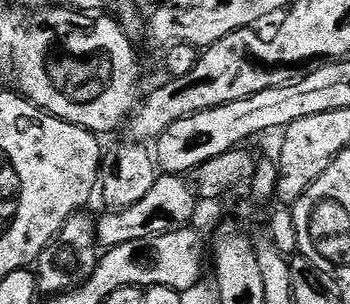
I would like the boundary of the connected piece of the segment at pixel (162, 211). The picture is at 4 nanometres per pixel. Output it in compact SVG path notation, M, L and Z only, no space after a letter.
M178 175L159 176L152 187L152 191L148 191L148 195L144 195L144 199L140 199L140 203L136 203L127 209L106 211L102 218L100 216L97 218L99 246L115 249L120 243L132 243L136 239L154 237L157 233L171 233L177 229L187 228L193 222L190 220L194 217L194 201L196 202L196 194L189 180Z

